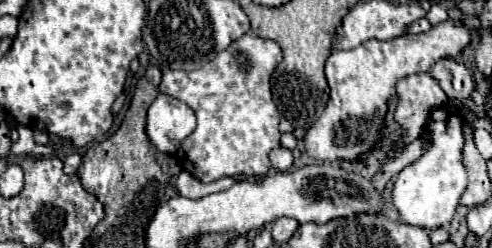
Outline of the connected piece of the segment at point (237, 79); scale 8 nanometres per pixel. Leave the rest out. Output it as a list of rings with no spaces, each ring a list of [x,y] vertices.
[[[249,32],[235,40],[227,50],[219,52],[215,60],[205,64],[199,70],[185,72],[185,70],[171,70],[161,68],[163,78],[159,84],[159,92],[169,94],[177,100],[183,100],[189,104],[197,116],[197,128],[181,142],[181,152],[185,158],[193,164],[193,170],[189,170],[195,178],[201,182],[213,182],[223,176],[233,174],[245,174],[245,176],[263,176],[269,172],[269,152],[273,148],[279,148],[279,120],[281,114],[277,106],[271,100],[271,74],[275,66],[283,60],[281,48],[273,40],[263,40],[259,36],[251,36]]]

